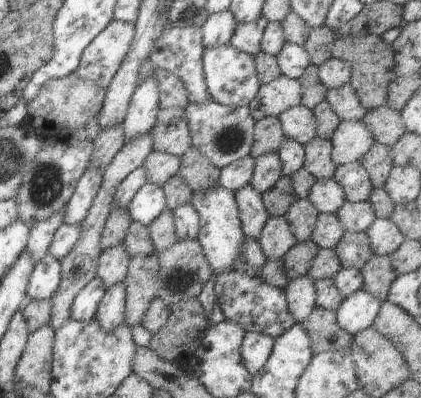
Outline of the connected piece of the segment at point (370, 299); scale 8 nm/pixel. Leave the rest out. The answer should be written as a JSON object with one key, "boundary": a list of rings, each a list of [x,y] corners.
{"boundary":[[[363,289],[357,290],[344,298],[336,309],[337,323],[354,336],[374,325],[381,304],[373,294]]]}

